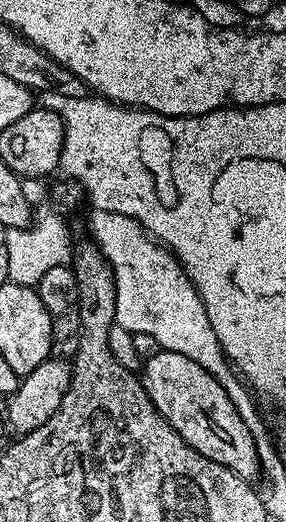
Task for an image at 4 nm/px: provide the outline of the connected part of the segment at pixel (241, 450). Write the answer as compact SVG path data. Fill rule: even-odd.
M160 349L143 362L142 380L154 407L198 455L222 463L222 467L234 471L243 481L252 483L261 476L258 451L249 428L242 423L222 384L206 368L177 351Z

